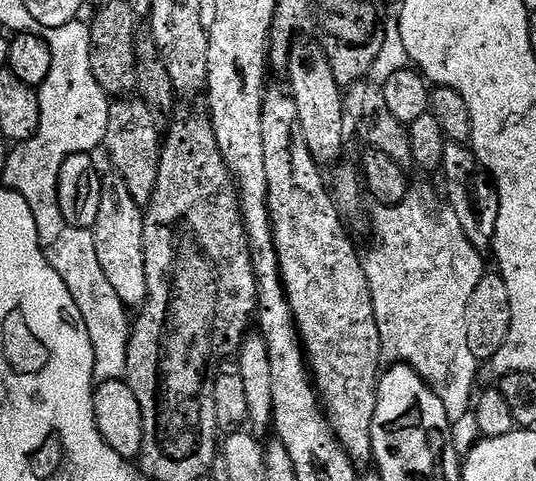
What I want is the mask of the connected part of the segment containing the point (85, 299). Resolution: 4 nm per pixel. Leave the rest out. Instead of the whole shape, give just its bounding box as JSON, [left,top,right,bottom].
[45,227,132,382]

